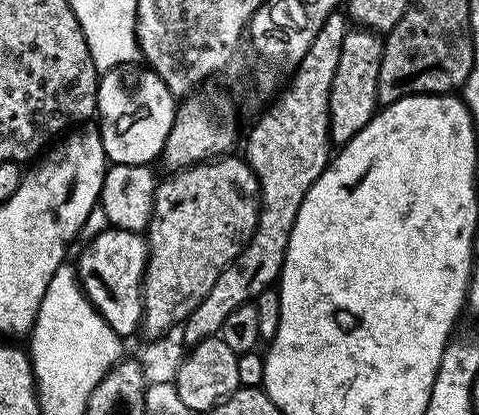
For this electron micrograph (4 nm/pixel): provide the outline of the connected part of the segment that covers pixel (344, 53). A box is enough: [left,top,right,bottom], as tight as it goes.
[329,29,383,145]

